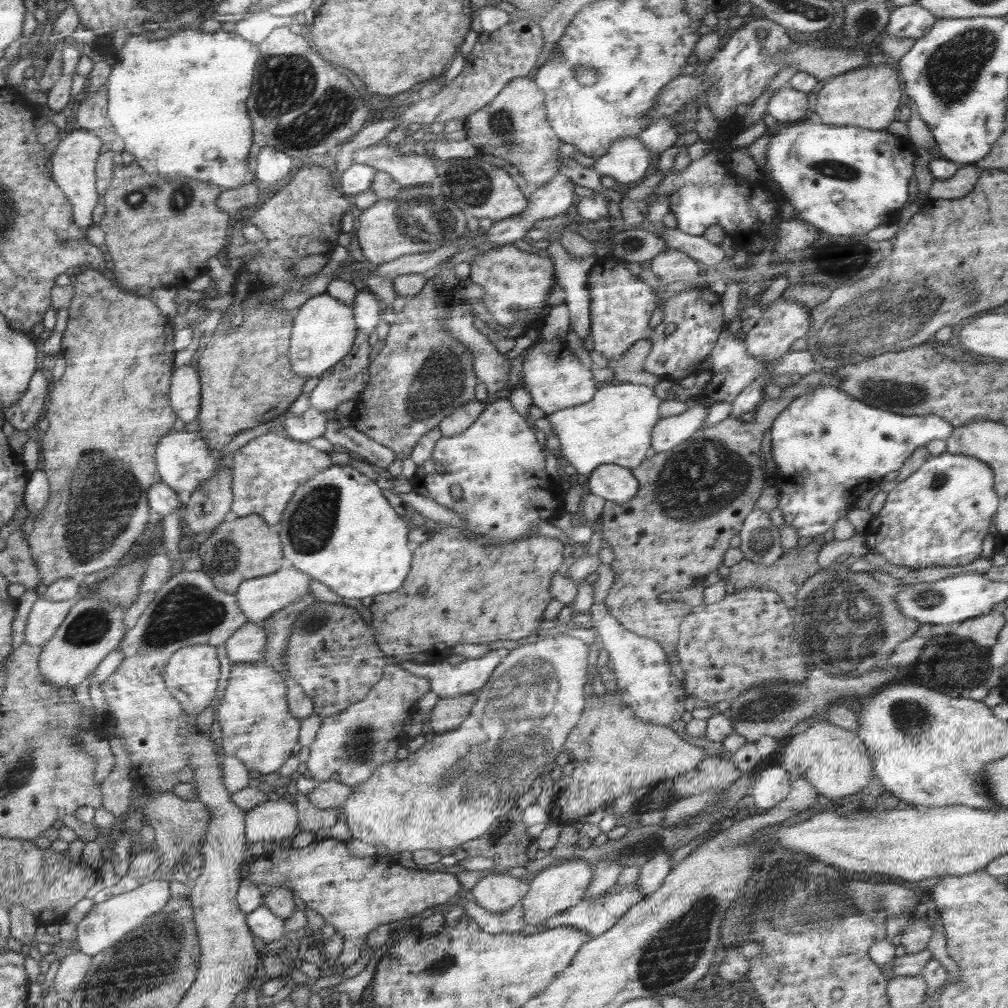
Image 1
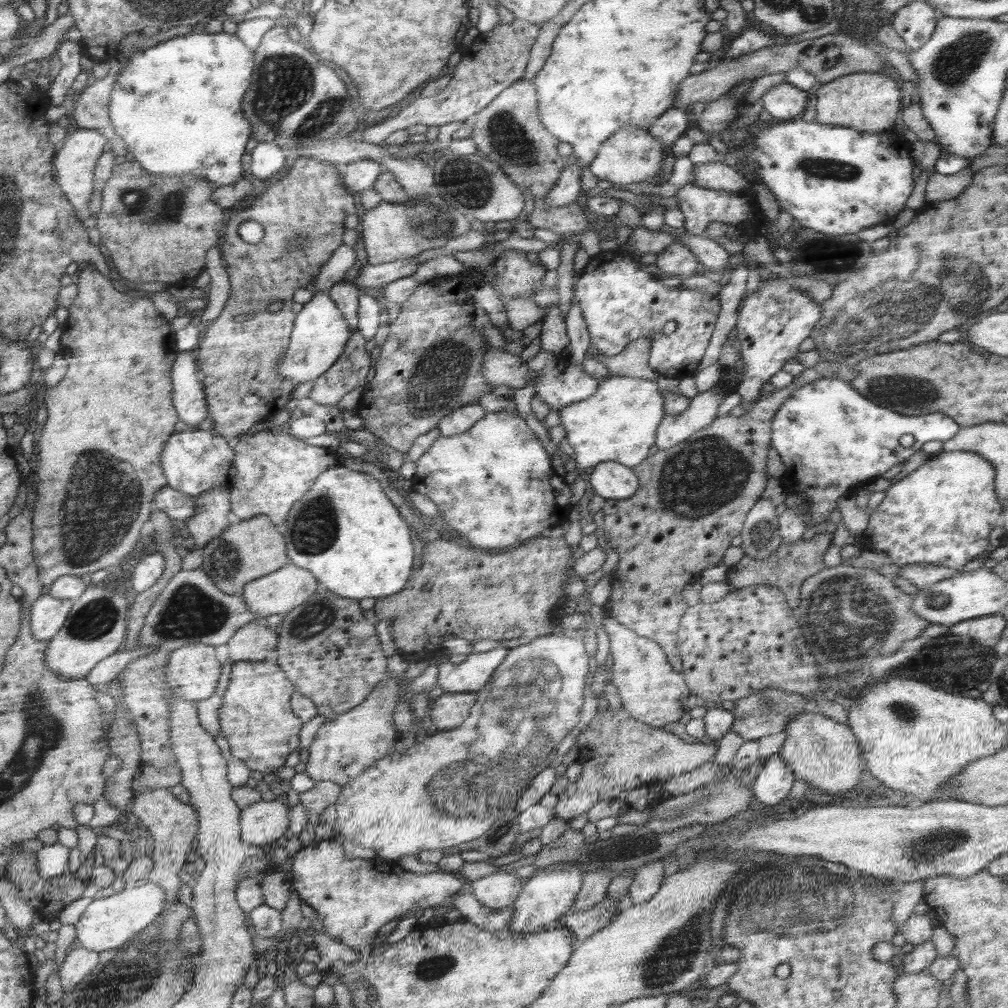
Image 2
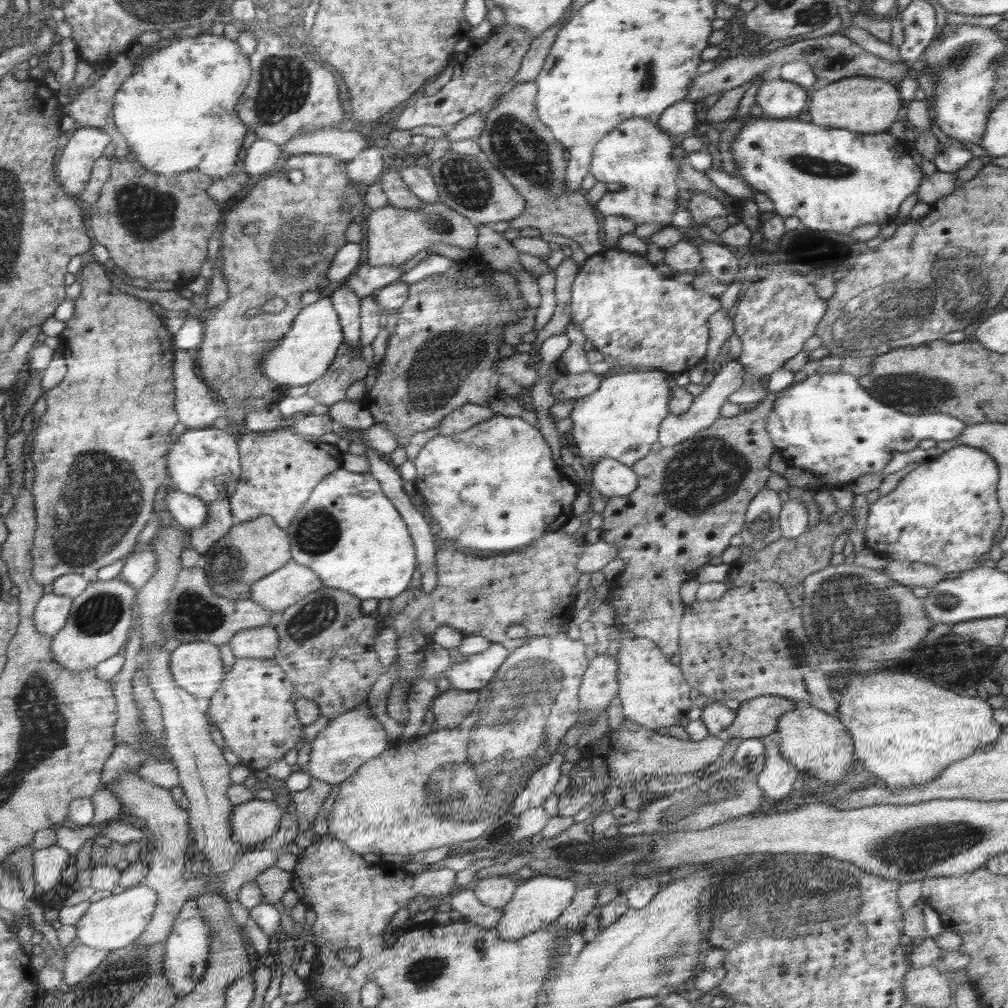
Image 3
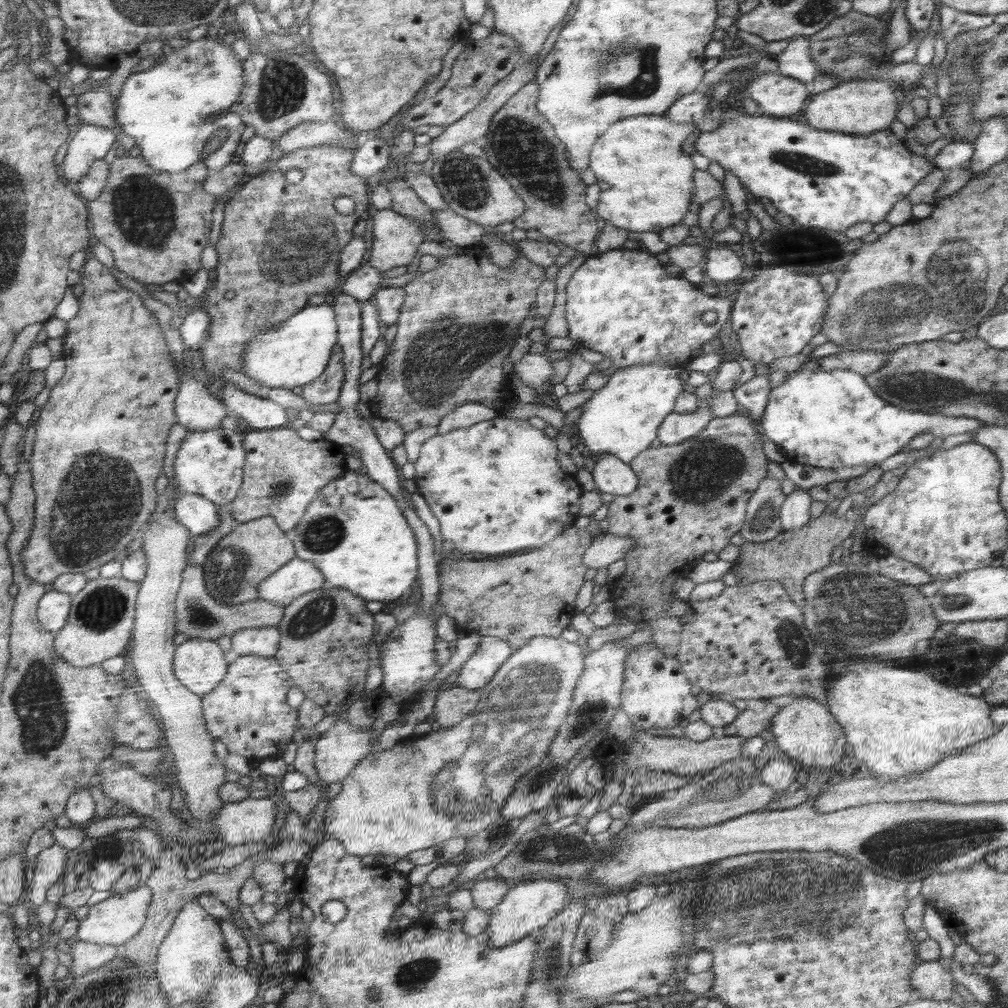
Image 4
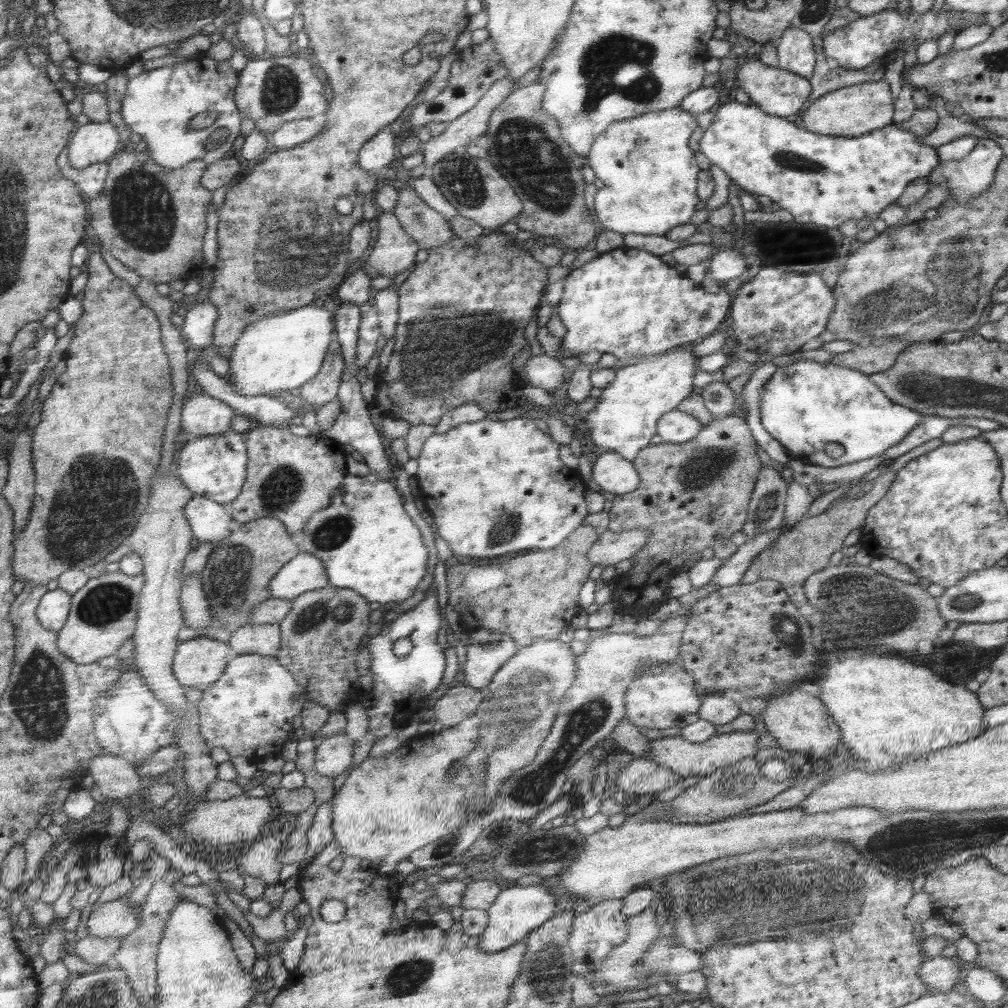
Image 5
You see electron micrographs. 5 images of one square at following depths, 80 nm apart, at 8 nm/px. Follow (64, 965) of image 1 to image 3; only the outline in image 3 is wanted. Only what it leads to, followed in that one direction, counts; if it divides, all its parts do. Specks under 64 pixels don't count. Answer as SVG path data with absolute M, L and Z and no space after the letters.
M84 944L74 946L65 959L63 980L68 986L78 985L84 981L110 953L110 950L92 948Z

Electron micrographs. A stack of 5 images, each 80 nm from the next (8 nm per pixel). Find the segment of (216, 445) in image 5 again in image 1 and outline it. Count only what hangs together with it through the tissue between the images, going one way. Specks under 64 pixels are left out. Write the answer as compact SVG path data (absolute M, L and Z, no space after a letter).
M172 430L162 438L157 450L157 466L160 474L163 475L163 483L176 492L194 493L203 482L214 477L220 467L224 465L230 467L232 464L233 459L230 455L225 454L224 450L221 452L211 450L210 443L196 432Z

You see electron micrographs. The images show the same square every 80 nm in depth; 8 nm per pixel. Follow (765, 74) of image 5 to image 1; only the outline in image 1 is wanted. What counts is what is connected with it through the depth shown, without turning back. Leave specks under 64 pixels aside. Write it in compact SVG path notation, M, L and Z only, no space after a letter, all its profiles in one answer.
M786 85L776 91L767 103L767 111L781 125L804 120L808 112L808 98L804 91Z

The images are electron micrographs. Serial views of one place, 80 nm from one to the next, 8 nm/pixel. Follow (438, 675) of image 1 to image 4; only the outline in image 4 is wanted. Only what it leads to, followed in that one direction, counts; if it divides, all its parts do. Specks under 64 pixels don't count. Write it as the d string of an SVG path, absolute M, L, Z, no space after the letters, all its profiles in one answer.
M482 636L480 647L461 666L455 686L477 690L485 687L514 652L510 642Z

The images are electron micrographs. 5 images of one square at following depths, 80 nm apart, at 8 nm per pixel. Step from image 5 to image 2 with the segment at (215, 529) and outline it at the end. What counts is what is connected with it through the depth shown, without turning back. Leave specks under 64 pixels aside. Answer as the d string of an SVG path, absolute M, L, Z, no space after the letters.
M166 486L166 488L156 493L152 506L155 506L156 510L167 514L170 519L186 522L194 514L194 500L196 498Z

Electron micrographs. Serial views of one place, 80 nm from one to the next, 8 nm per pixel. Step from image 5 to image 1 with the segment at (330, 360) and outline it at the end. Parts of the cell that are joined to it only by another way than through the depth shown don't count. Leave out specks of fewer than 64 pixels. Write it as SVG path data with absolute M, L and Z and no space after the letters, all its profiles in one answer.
M358 330L354 348L334 368L320 376L318 385L310 392L310 407L320 412L334 411L350 399L356 399L369 382L372 346L368 335Z

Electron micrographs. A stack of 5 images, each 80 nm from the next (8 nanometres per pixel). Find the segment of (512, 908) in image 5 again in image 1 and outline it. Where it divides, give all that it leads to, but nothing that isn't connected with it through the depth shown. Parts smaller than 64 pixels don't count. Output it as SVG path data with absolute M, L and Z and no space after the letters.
M580 859L567 860L560 866L546 867L528 877L531 890L528 891L527 897L520 902L523 910L523 927L542 924L548 917L554 917L558 913L566 912L573 909L586 896L590 890L591 882L595 878L595 870L590 863Z

